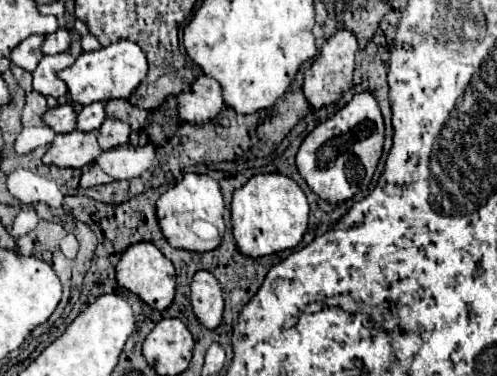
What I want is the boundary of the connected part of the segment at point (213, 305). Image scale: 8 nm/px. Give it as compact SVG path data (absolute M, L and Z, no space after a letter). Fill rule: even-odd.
M198 271L190 287L190 301L196 317L208 329L216 329L222 323L224 299L218 281L208 271Z

